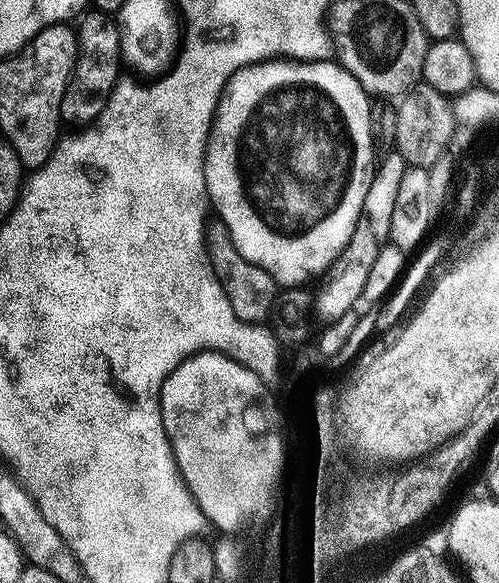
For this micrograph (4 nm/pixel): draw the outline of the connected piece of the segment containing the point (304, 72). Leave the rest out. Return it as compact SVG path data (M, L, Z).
M336 60L271 62L247 66L230 76L218 100L212 130L208 133L208 151L204 157L204 175L211 209L220 213L217 214L219 221L228 229L228 235L238 252L258 268L270 272L272 279L281 287L300 288L308 284L311 278L319 279L332 267L342 248L346 248L350 236L354 236L354 224L362 212L362 200L366 200L366 192L374 175L374 107L371 104L370 95L362 88L362 84L358 84L358 80L354 80L354 76L350 76L350 72Z

